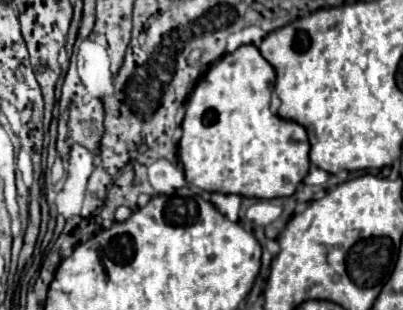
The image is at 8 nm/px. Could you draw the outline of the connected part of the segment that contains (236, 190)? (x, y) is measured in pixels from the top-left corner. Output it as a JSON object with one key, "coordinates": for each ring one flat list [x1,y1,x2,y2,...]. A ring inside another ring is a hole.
{"coordinates":[[248,44,220,58,188,96,178,158,192,186,208,192,272,200,292,196,310,168,306,130,270,110,274,68]]}

